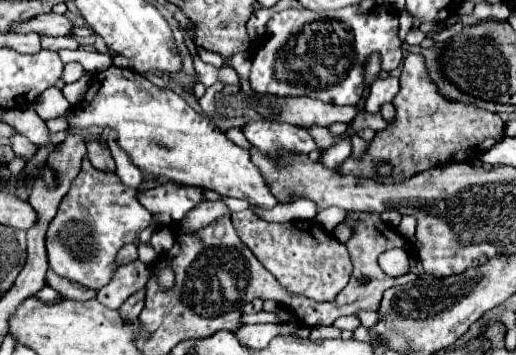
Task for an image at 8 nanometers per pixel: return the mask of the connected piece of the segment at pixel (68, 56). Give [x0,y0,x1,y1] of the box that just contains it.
[57,48,111,72]

